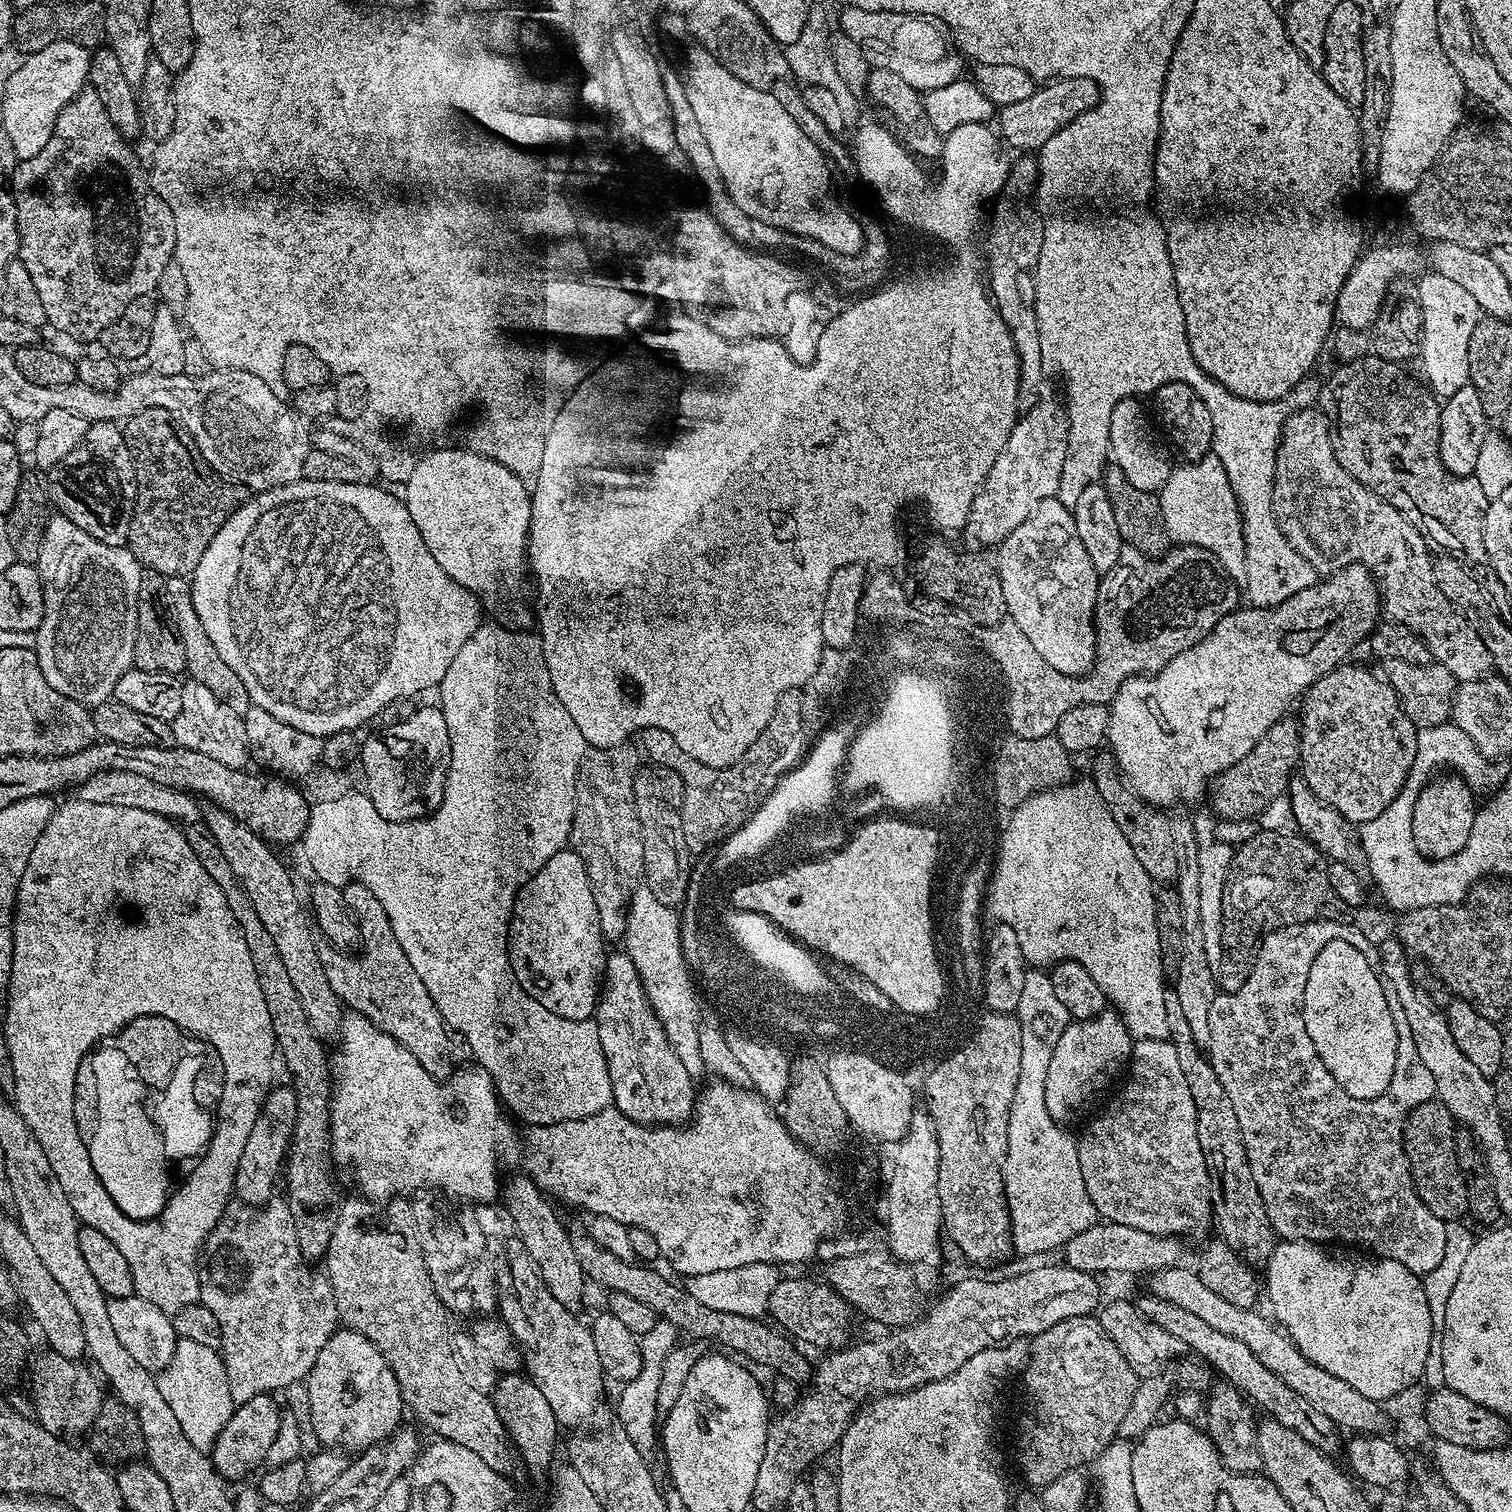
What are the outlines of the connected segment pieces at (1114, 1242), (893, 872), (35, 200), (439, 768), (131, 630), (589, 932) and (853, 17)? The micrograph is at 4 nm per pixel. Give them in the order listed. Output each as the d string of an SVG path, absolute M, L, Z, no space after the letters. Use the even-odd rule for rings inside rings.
M1097 1222L1086 1230L1074 1234L1070 1239L1073 1268L1101 1274L1100 1272L1140 1272L1151 1274L1163 1268L1175 1268L1181 1263L1181 1241L1174 1236L1155 1236L1137 1228L1128 1228L1125 1224Z
M890 818L869 819L851 846L830 852L823 858L808 858L810 860L789 870L788 876L782 873L764 885L742 886L735 897L740 909L764 910L785 935L807 949L815 950L821 957L829 956L840 966L856 964L856 968L860 968L868 980L876 980L900 1008L908 1008L908 1012L927 1012L936 1008L936 1000L940 1000L940 972L932 961L931 941L925 926L926 885L937 866L932 859L933 842L934 837L926 834L924 828L908 828Z
M86 86L58 114L58 122L50 134L50 142L46 142L46 146L42 146L42 150L38 150L34 158L19 161L10 173L10 187L13 196L16 197L16 225L20 231L18 259L24 263L26 270L30 270L30 278L34 278L34 288L42 298L42 306L46 306L48 324L68 336L99 337L100 332L106 330L106 326L110 326L110 322L114 322L118 314L122 314L122 310L130 306L130 302L134 302L134 298L142 298L157 291L162 270L174 259L176 250L174 214L167 202L153 192L151 187L146 186L145 173L143 176L140 172L127 172L124 169L124 160L132 160L136 156L131 146L133 145L124 138L122 132L115 128L99 95L91 86Z
M417 707L415 714L389 728L377 731L377 736L369 735L360 747L358 765L364 771L363 791L368 793L370 802L387 820L419 820L429 810L440 807L444 797L444 787L440 785L440 776L448 777L448 741L446 718L439 707Z
M56 514L53 520L51 517L51 519L45 523L44 537L40 543L40 547L44 549L44 552L41 556L40 563L35 565L35 568L40 572L41 585L44 587L45 612L41 619L40 627L34 632L34 649L42 672L45 674L46 680L50 682L51 686L54 686L58 694L62 694L71 700L77 700L79 704L95 706L113 699L118 678L122 678L122 674L126 674L134 666L132 659L134 658L134 642L136 641L138 590L140 589L142 565L136 561L134 554L127 547L115 548L114 546L106 546L102 542L98 542L98 538L86 534L86 530L82 530L73 520L69 520L68 517L63 514Z
M576 852L554 854L524 883L508 924L508 957L520 985L567 1020L593 1019L606 975L606 941L586 866Z
M844 8L841 11L839 31L845 32L866 54L872 68L885 68L890 74L910 82L921 93L950 86L961 79L964 64L961 53L939 23L911 12L875 12L861 8Z

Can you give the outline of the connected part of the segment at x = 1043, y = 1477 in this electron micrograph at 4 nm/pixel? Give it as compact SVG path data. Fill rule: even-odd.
M1091 1315L1074 1316L1070 1319L1064 1319L1062 1322L1056 1323L1031 1339L1029 1343L1028 1363L1025 1364L1020 1374L1022 1386L1020 1388L1018 1412L1016 1414L1016 1444L1014 1446L1018 1468L1023 1478L1029 1483L1027 1484L1029 1487L1043 1488L1054 1478L1060 1477L1062 1473L1081 1467L1082 1465L1080 1464L1084 1463L1087 1458L1090 1460L1098 1457L1108 1448L1114 1439L1112 1431L1120 1424L1125 1413L1123 1408L1128 1405L1128 1399L1132 1396L1133 1390L1138 1383L1138 1376L1135 1376L1134 1372L1133 1365L1128 1362L1123 1352L1116 1347L1116 1343L1104 1333L1099 1319Z

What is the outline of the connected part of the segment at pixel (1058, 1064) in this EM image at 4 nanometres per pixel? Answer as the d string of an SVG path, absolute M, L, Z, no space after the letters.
M1115 1010L1099 1012L1089 1020L1077 1020L1069 1023L1053 1048L1049 1069L1046 1070L1045 1102L1052 1119L1064 1122L1071 1112L1076 1112L1092 1092L1100 1092L1107 1086L1108 1080L1125 1071L1132 1054L1132 1035L1124 1025L1124 1019Z

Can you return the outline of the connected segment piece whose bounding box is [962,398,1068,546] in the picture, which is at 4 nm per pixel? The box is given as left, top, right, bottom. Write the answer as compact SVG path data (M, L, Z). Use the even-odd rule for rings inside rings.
M1037 399L1027 409L1029 412L1017 419L1002 454L998 454L998 462L990 466L990 474L986 474L984 485L974 498L968 524L962 529L962 536L966 539L977 540L975 543L980 546L999 546L1007 536L1014 534L1014 530L1018 530L1018 526L1022 526L1022 522L1026 522L1026 518L1030 518L1038 502L1055 497L1062 478L1062 462L1066 462L1068 449L1068 410L1061 401L1059 404L1052 399Z

